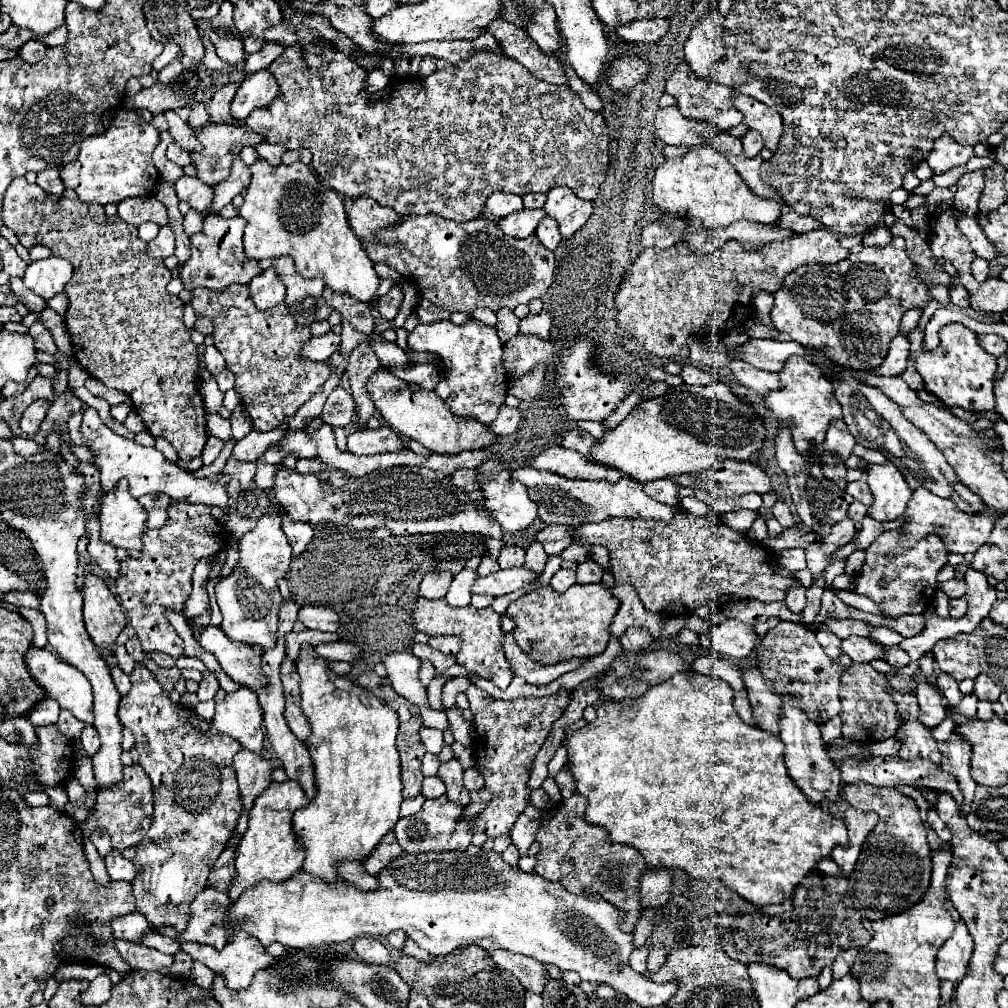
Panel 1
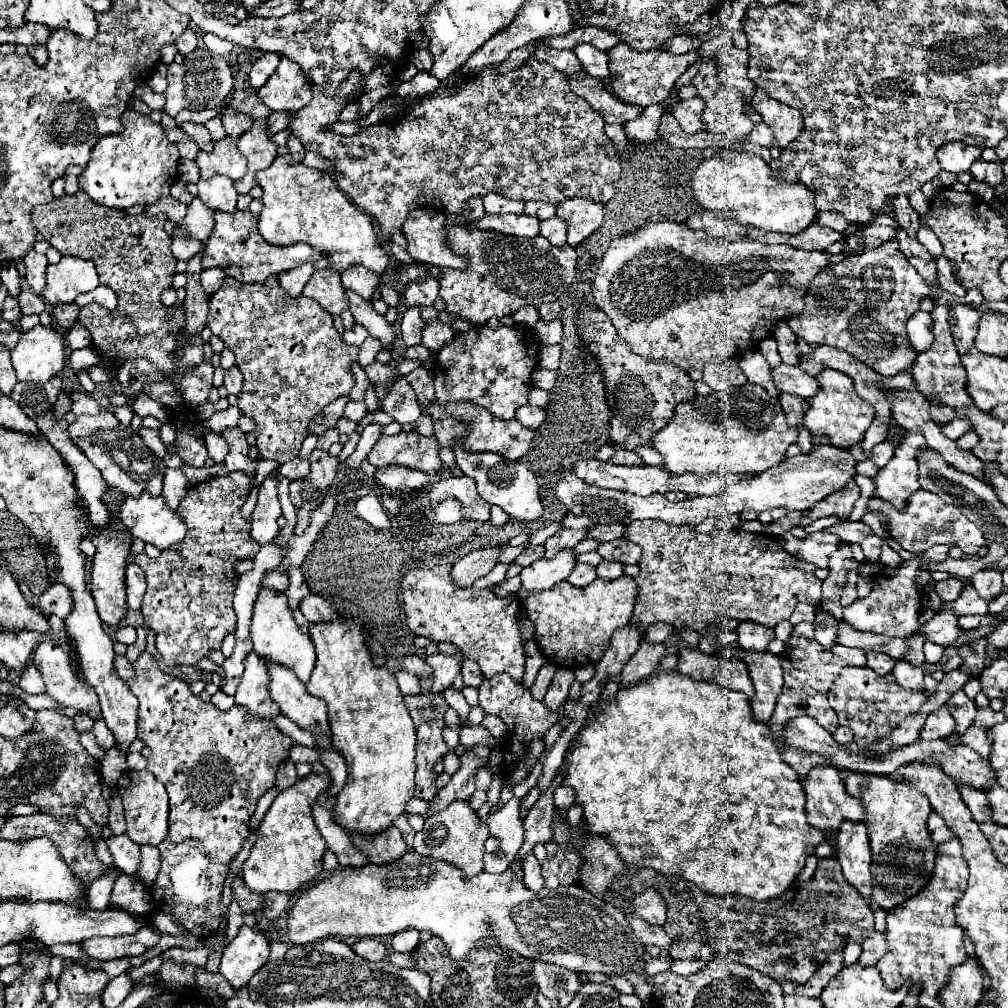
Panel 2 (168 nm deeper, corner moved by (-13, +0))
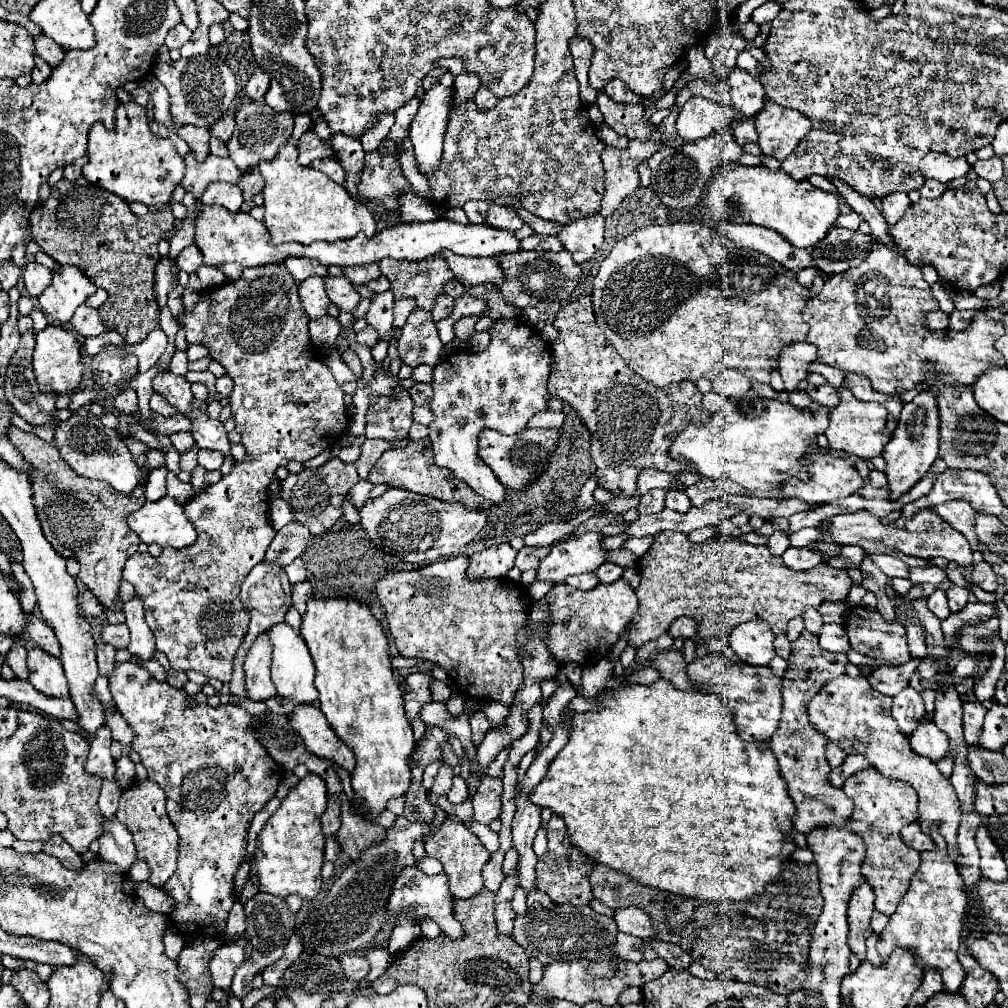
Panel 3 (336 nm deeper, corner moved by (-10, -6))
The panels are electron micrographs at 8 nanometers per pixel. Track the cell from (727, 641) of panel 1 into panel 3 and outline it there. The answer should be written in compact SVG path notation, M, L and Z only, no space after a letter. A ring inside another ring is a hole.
M763 621L743 623L731 633L731 647L743 663L767 665L775 657L773 631Z

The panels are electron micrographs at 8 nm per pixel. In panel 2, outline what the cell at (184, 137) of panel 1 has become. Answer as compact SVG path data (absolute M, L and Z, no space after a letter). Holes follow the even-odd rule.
M184 123L184 125L182 125L182 131L184 131L184 133L186 133L190 139L194 139L194 141L198 143L198 147L200 147L200 149L210 151L212 139L210 139L210 133L208 133L208 129L206 129L204 125L196 125L196 123Z

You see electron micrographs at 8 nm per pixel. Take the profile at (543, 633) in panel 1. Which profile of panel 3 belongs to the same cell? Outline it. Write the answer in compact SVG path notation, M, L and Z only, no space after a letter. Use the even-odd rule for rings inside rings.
M623 579L609 585L599 583L589 591L567 587L567 583L553 585L553 589L539 599L539 603L547 603L547 607L551 607L551 623L547 625L547 635L543 635L547 639L547 647L551 647L551 653L561 665L577 663L579 667L587 667L591 663L595 665L607 657L637 611L635 591Z

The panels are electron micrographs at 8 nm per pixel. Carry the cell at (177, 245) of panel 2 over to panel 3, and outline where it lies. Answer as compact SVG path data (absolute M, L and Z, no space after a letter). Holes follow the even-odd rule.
M195 243L189 245L189 247L185 247L185 249L177 255L175 263L177 263L179 271L185 271L185 273L189 273L189 275L195 273L197 267L203 263L203 257L201 257L199 247L195 247Z

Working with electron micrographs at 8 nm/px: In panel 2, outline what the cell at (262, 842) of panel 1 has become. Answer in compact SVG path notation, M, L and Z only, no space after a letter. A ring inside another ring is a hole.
M310 773L298 779L292 787L284 789L264 815L258 827L258 839L250 851L248 861L242 867L242 877L248 889L256 893L266 891L284 891L284 893L298 893L306 885L312 885L322 873L322 855L326 851L326 841L322 841L314 819L312 819L312 805L316 803L318 795L330 787L328 775Z

